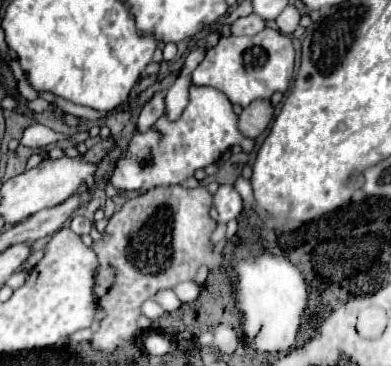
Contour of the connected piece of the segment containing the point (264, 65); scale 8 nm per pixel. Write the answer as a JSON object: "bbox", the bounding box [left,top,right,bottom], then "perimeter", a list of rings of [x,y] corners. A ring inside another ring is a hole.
{"bbox":[192,29,294,107],"perimeter":[[[264,29],[252,37],[224,35],[218,45],[208,49],[204,61],[192,71],[194,85],[210,85],[222,91],[232,103],[242,107],[254,99],[270,99],[274,91],[286,91],[294,71],[294,47],[288,35]]]}

